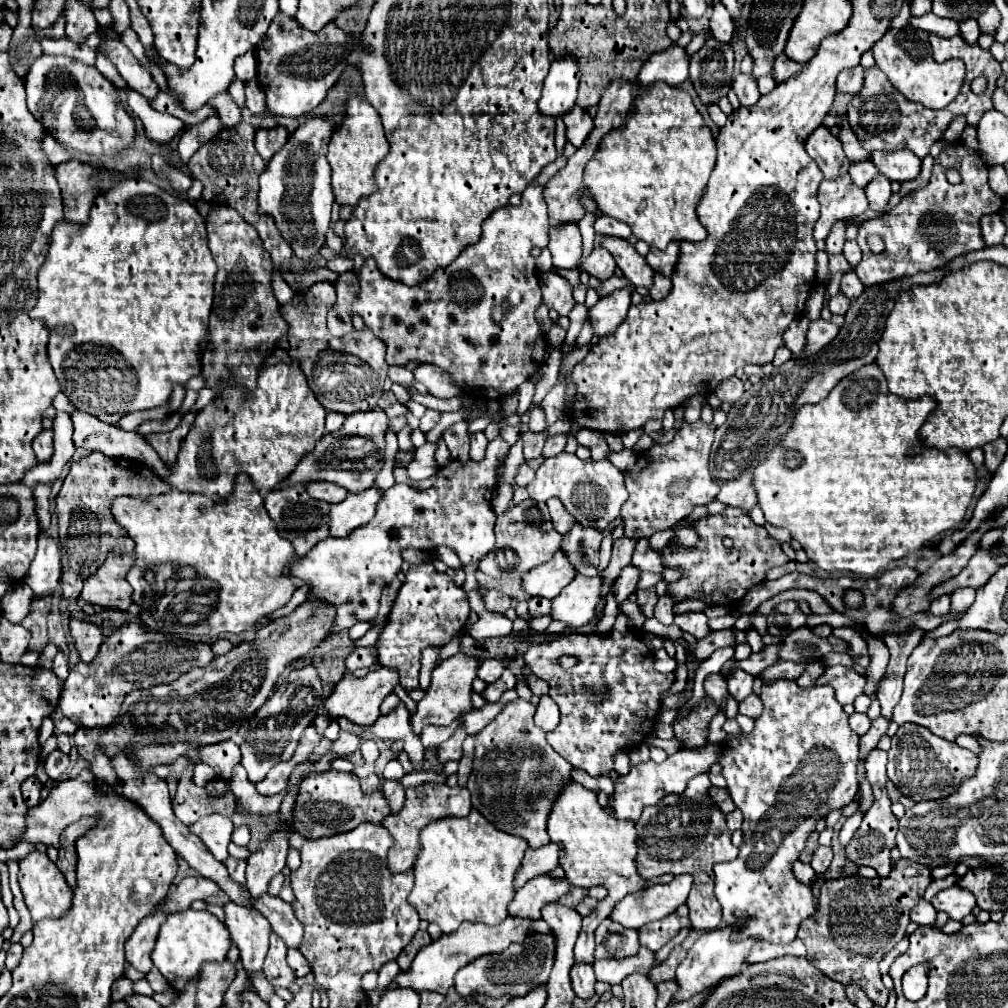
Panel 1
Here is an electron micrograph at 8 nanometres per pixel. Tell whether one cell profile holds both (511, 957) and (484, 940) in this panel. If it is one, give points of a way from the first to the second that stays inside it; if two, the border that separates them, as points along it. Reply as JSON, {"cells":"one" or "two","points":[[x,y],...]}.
{"cells":"two","points":[[469,963],[477,960],[477,957],[482,957],[489,953],[501,953],[511,943],[524,941],[528,935]]}

